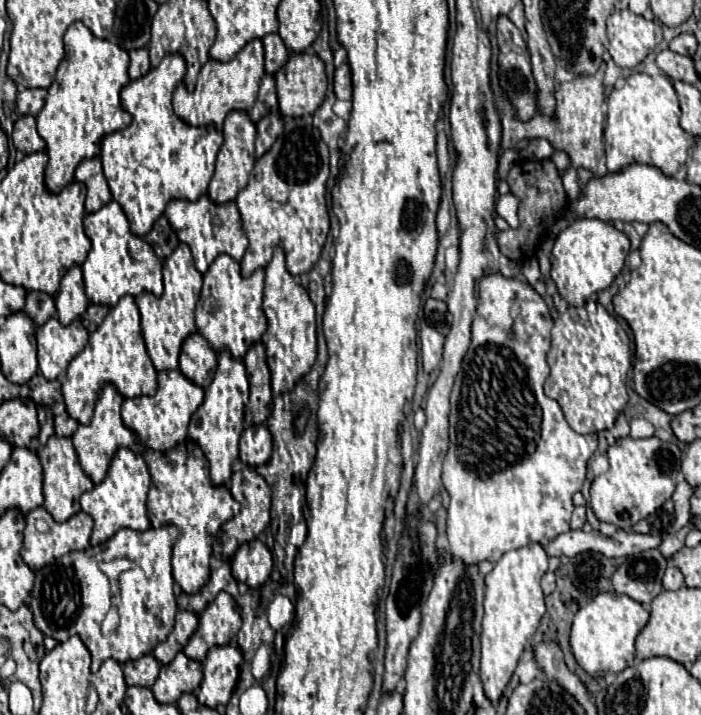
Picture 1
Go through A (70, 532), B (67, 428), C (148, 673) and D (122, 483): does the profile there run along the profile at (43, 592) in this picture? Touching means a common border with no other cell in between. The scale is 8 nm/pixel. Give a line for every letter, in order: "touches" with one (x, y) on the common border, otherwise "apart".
A: touches (61, 556)
B: apart
C: touches (137, 658)
D: touches (119, 530)

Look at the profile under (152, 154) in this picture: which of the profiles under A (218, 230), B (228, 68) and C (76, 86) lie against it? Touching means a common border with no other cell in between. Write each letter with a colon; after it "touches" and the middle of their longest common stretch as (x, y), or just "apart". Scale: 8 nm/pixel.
A: touches (182, 198)
B: touches (185, 120)
C: touches (126, 112)

